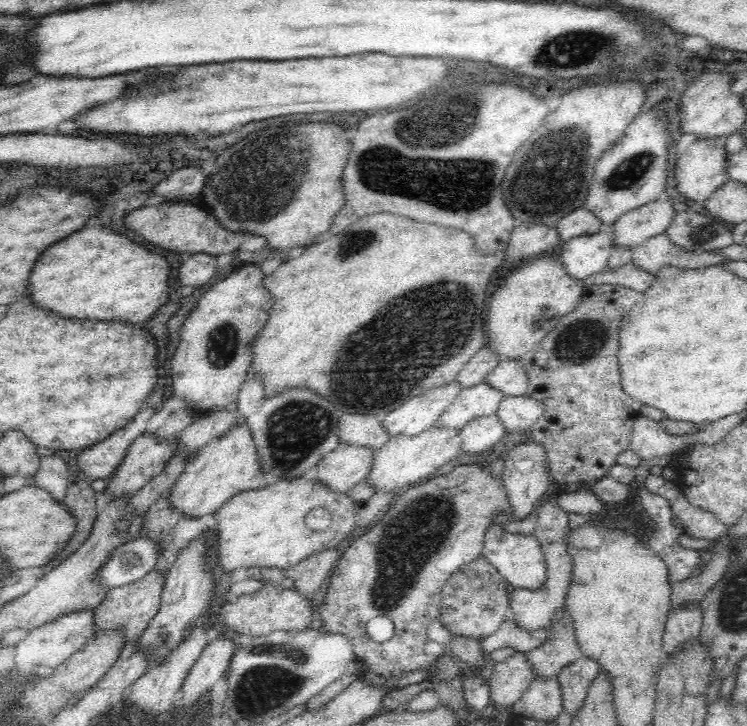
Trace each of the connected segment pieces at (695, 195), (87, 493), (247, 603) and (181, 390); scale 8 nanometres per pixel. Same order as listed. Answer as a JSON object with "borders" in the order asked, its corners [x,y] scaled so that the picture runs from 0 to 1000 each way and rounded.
{"borders":[[[[972,189],[937,190],[924,198],[916,211],[908,216],[904,226],[902,248],[914,273],[941,278],[957,262],[961,262],[961,258],[977,249],[975,236],[972,236],[972,226],[975,226],[975,215],[972,213],[972,205],[969,205]]],[[[106,661],[92,667],[87,685],[88,698],[102,715],[102,731],[88,755],[83,755],[74,769],[70,769],[64,777],[80,777],[83,771],[94,766],[100,758],[104,758],[112,747],[120,740],[124,730],[129,707],[129,678],[124,675],[118,661]]],[[[356,803],[344,814],[320,821],[319,829],[300,832],[295,840],[295,857],[321,875],[348,876],[368,868],[404,868],[418,857],[418,828],[396,809],[379,810],[376,804]]],[[[343,362],[324,366],[273,402],[273,406],[262,413],[257,430],[249,437],[242,457],[242,470],[229,496],[230,525],[226,543],[242,545],[249,563],[260,563],[261,573],[303,561],[316,566],[321,532],[335,518],[331,514],[337,501],[335,471],[359,446],[359,438],[367,421],[367,409],[351,390],[353,383],[355,377]]]]}

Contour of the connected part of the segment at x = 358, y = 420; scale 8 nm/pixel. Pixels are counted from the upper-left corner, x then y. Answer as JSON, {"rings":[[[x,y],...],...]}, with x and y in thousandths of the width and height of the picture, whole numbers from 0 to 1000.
{"rings":[[[458,567],[454,574],[452,612],[474,610],[503,620],[522,603],[509,577],[498,570]]]}

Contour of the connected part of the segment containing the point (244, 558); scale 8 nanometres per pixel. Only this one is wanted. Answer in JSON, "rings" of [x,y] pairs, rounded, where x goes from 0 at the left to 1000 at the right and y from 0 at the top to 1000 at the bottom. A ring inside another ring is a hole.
{"rings":[[[388,658],[388,661],[372,661],[367,667],[359,667],[349,674],[332,675],[315,682],[304,694],[300,694],[284,711],[289,715],[289,730],[292,747],[289,758],[297,785],[303,789],[324,781],[347,782],[364,781],[386,784],[404,774],[418,762],[451,753],[465,737],[477,727],[477,708],[481,697],[466,680],[451,678],[435,669],[426,658],[410,661],[410,658]],[[420,700],[436,701],[442,707],[442,725],[434,733],[419,733],[410,723],[410,708]]]}

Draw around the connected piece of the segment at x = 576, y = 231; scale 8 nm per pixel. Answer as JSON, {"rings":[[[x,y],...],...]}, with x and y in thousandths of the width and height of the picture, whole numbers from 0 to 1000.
{"rings":[[[776,285],[752,299],[743,310],[748,331],[759,332],[776,324],[791,324],[803,318],[814,318],[817,310],[809,309],[784,285]]]}

